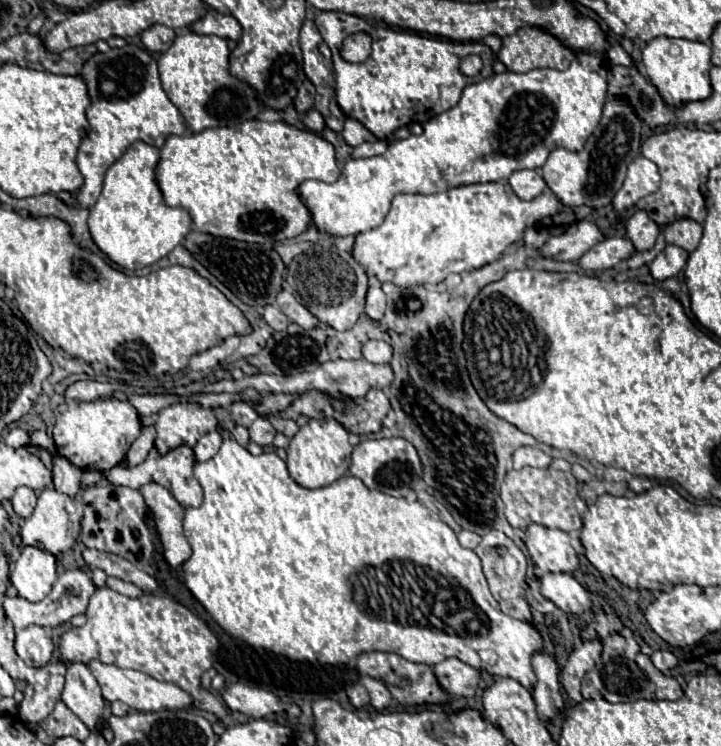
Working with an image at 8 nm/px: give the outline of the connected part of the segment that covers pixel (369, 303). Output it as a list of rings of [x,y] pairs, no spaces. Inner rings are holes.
[[[370,277],[370,287],[366,295],[366,315],[378,321],[384,317],[384,309],[386,309],[386,295],[380,287],[380,281],[376,277]]]

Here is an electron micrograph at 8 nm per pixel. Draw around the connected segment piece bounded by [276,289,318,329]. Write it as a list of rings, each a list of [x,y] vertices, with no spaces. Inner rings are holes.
[[[284,289],[276,295],[276,305],[280,307],[280,311],[282,311],[290,321],[298,323],[298,325],[304,327],[304,329],[312,329],[312,327],[318,325],[318,319],[312,317],[310,311],[308,311],[304,305],[300,305],[300,303],[294,299],[294,295],[290,295],[290,293],[284,291]]]

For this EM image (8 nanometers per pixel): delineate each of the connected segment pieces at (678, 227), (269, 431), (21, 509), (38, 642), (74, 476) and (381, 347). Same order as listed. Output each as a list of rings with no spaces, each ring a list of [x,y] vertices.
[[[680,219],[680,221],[666,225],[664,235],[666,235],[668,243],[674,243],[674,245],[686,249],[688,253],[692,253],[692,249],[696,249],[696,245],[700,243],[702,225],[696,223],[694,219]]]
[[[258,417],[252,425],[250,425],[250,441],[266,447],[272,445],[272,439],[276,435],[276,429],[272,427],[272,423],[264,417]]]
[[[20,487],[16,489],[14,497],[10,499],[12,501],[12,507],[14,511],[20,515],[20,517],[30,517],[32,511],[34,511],[34,505],[36,505],[36,491],[34,489],[28,489],[28,487]]]
[[[30,625],[16,633],[16,653],[18,657],[32,667],[44,667],[54,651],[52,639],[46,635],[44,627]]]
[[[54,455],[54,467],[52,467],[52,475],[54,475],[54,489],[60,493],[66,493],[70,497],[76,497],[82,489],[80,479],[82,479],[82,471],[78,467],[74,467],[68,459]]]
[[[368,341],[362,347],[362,355],[370,363],[390,363],[392,347],[388,343],[384,343],[384,341]]]

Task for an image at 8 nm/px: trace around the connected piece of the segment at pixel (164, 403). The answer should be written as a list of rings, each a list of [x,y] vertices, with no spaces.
[[[114,393],[112,397],[116,399],[128,399],[140,413],[140,417],[158,413],[160,409],[178,403],[178,401],[186,401],[186,397],[178,397],[178,395],[126,395],[126,393]]]

